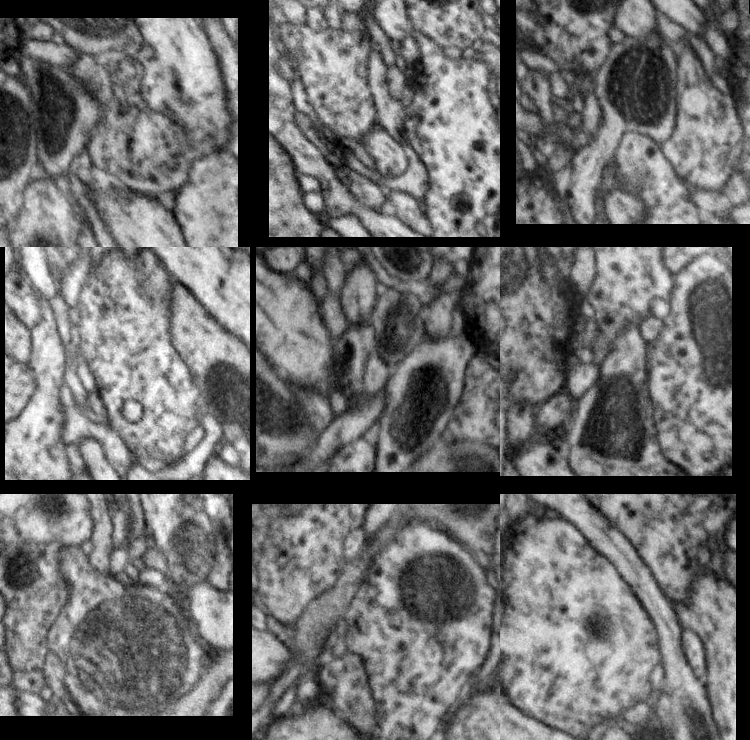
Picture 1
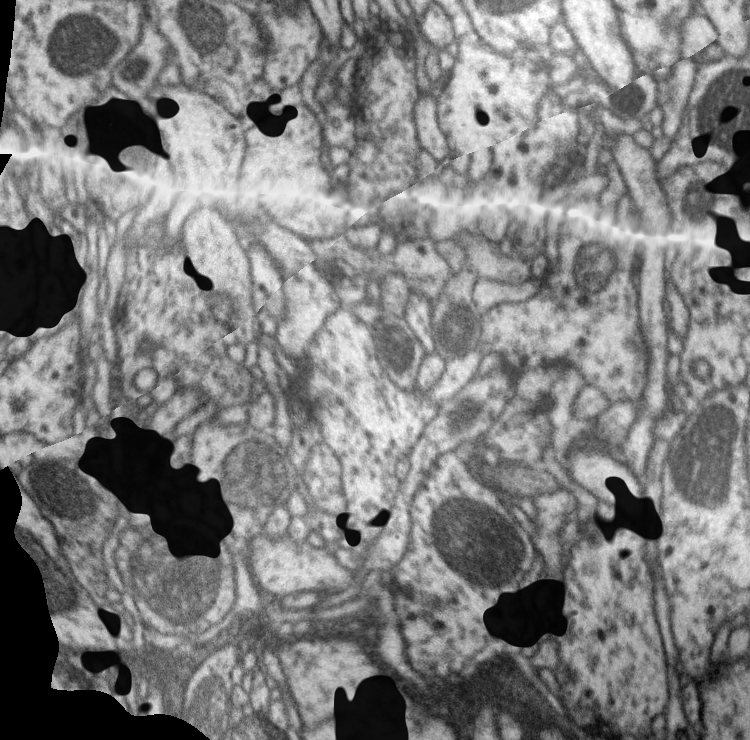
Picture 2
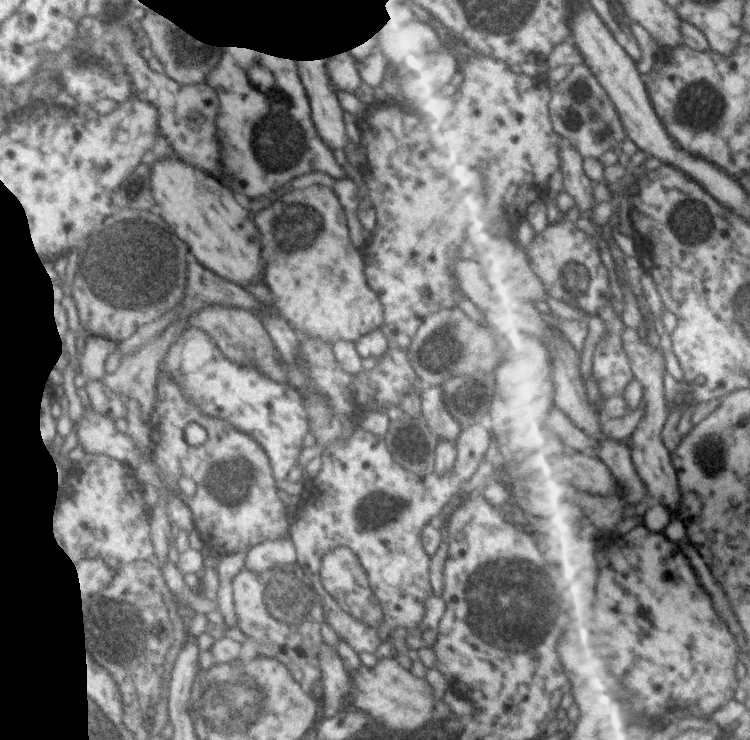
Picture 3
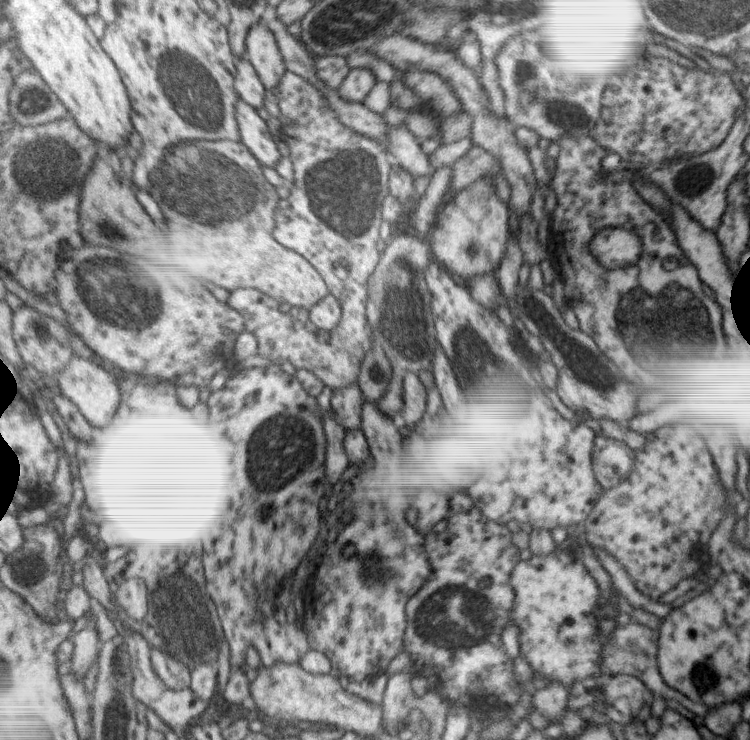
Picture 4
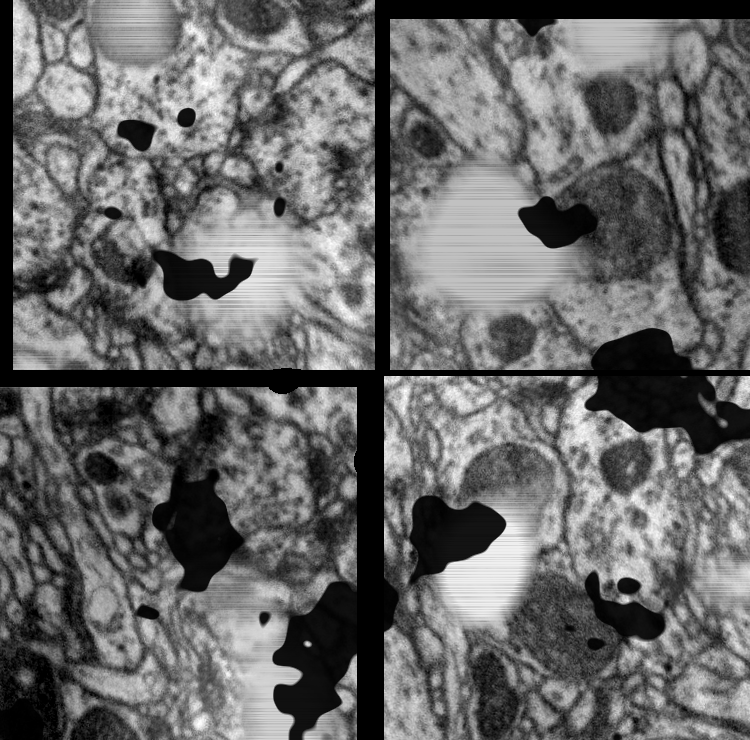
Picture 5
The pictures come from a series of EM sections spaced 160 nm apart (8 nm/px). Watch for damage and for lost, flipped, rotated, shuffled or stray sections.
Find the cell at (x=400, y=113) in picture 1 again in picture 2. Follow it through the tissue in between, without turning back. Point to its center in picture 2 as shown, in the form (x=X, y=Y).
(x=430, y=137)

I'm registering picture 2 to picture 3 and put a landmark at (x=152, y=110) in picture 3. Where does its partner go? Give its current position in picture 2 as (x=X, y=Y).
(x=153, y=4)

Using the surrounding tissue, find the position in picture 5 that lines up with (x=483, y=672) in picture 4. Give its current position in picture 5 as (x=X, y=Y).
(x=151, y=304)

